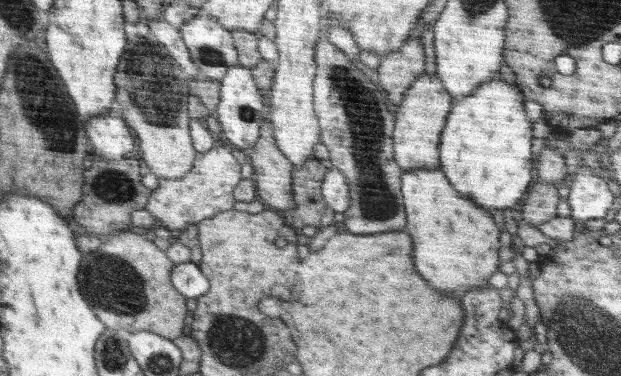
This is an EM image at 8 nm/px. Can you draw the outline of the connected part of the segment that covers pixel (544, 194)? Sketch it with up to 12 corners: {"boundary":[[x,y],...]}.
{"boundary":[[539,185],[522,204],[522,223],[535,227],[557,216],[562,198]]}

